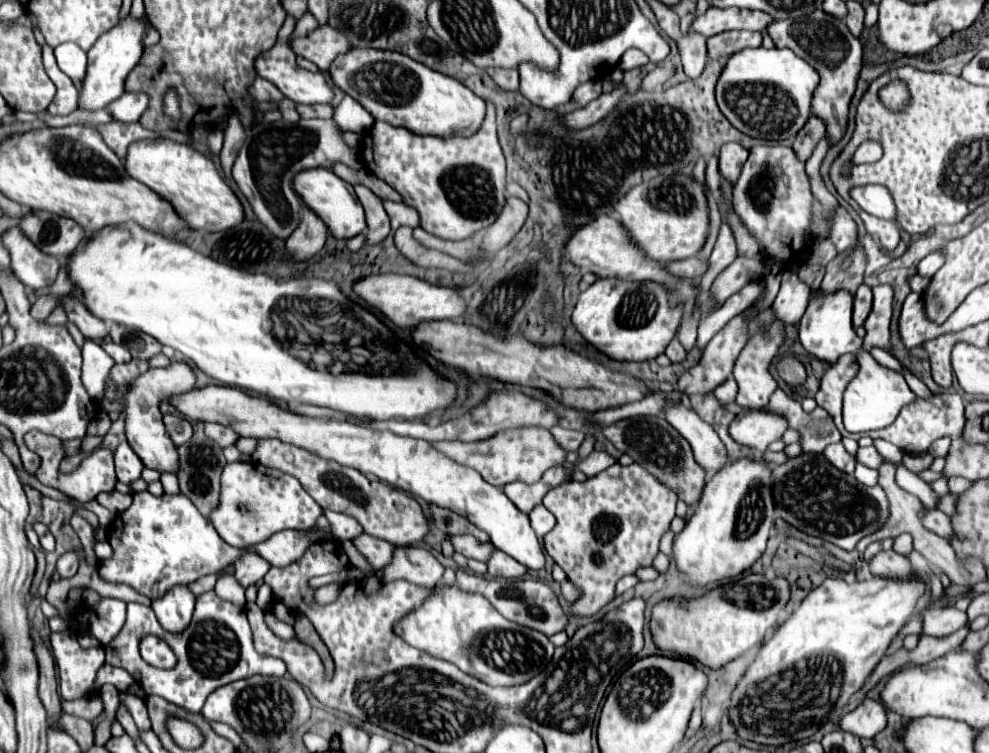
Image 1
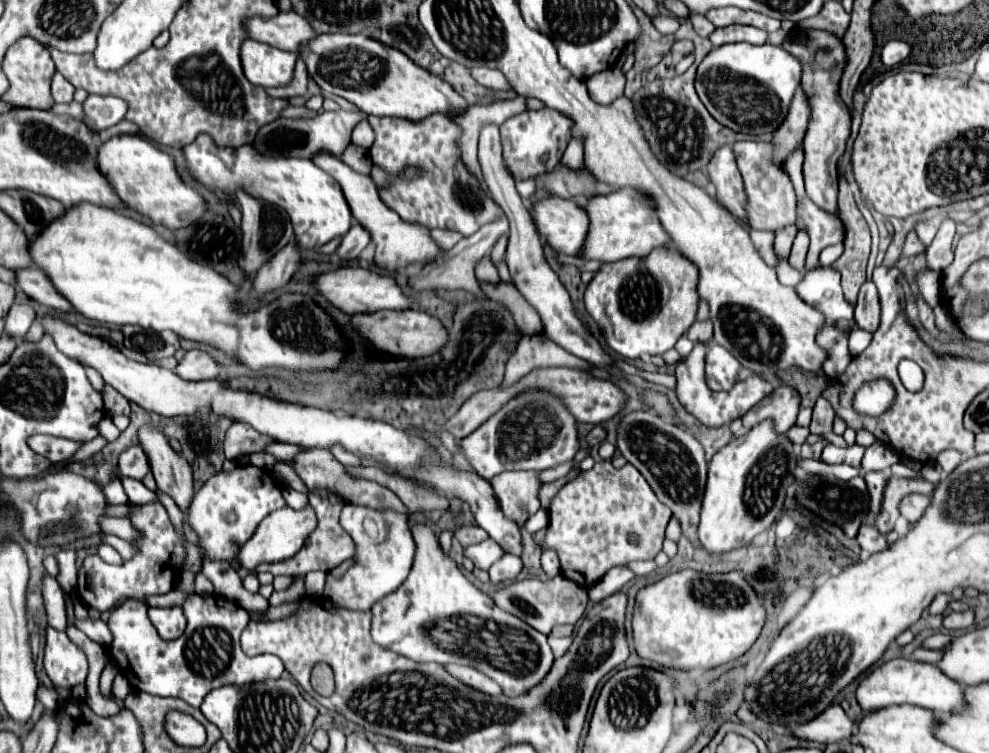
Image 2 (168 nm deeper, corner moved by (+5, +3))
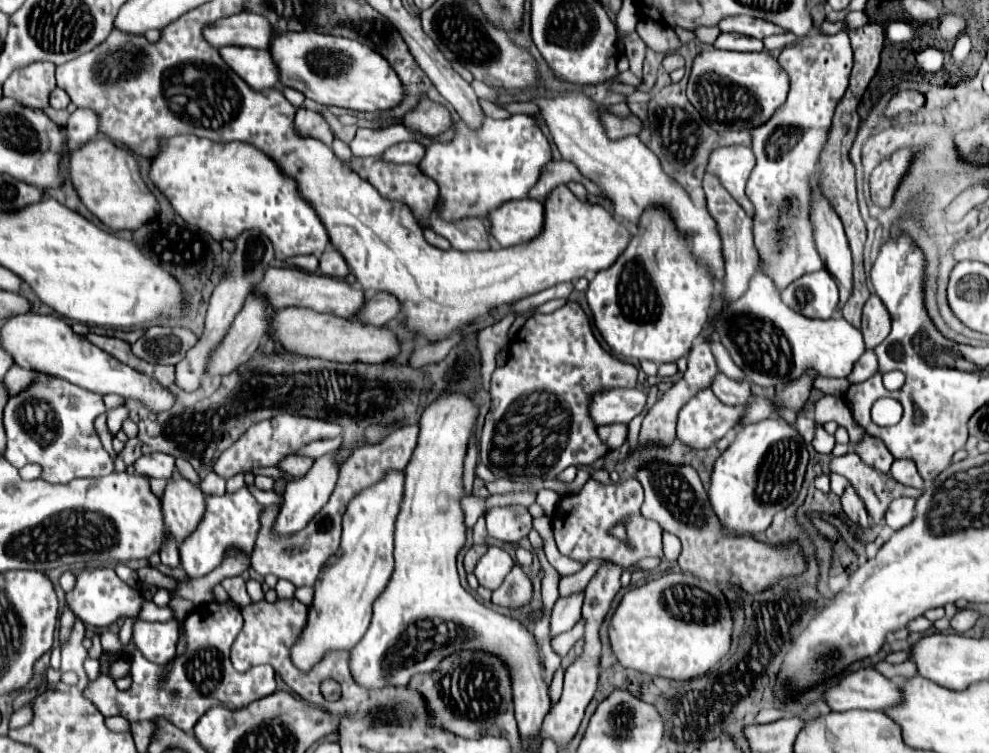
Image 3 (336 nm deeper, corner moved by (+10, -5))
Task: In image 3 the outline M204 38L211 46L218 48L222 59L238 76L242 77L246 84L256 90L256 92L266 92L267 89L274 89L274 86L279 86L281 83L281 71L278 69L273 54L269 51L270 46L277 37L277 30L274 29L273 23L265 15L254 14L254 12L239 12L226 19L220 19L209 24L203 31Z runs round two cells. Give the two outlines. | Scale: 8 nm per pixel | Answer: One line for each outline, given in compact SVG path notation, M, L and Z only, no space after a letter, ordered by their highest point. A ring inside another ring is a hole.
M244 11L209 24L203 34L207 42L218 49L236 46L269 51L277 30L265 15Z
M250 47L219 48L222 59L256 92L266 92L281 83L281 71L268 50Z

